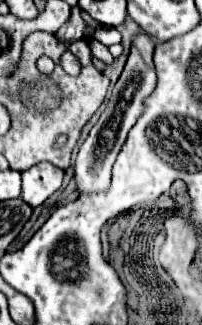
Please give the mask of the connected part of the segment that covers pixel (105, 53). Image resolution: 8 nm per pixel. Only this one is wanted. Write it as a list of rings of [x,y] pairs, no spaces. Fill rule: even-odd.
[[[97,40],[90,41],[90,49],[93,56],[103,61],[107,66],[111,65],[113,62],[114,57],[109,52],[108,47],[104,46]]]

